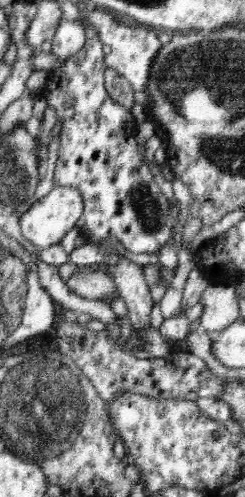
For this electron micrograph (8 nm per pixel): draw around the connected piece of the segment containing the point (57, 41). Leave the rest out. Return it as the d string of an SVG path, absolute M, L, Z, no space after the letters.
M63 19L55 30L55 36L51 40L52 54L58 58L67 59L77 54L85 46L89 35L85 27L79 21Z

